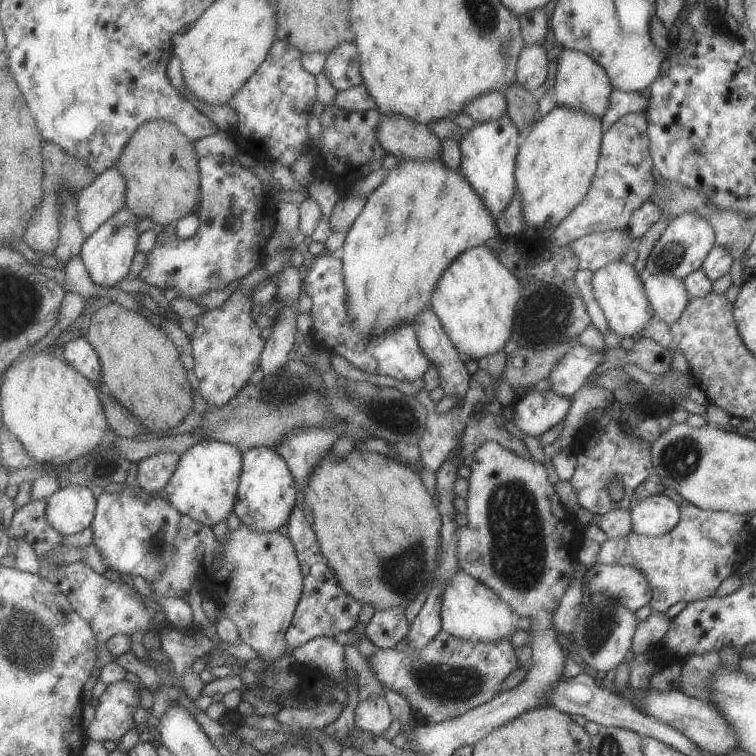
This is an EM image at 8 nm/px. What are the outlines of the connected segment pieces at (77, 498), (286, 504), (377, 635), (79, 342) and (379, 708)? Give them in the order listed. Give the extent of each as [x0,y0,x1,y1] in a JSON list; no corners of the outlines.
[[45,485,96,535],[232,447,298,532],[364,606,409,649],[63,337,100,381],[355,697,394,735]]

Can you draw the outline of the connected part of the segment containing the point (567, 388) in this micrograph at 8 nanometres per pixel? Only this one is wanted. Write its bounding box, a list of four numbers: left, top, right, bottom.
[548,344,604,395]

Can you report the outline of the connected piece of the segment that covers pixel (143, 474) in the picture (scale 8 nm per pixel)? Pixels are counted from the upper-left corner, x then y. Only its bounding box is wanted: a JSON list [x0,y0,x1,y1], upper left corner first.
[135,451,180,494]

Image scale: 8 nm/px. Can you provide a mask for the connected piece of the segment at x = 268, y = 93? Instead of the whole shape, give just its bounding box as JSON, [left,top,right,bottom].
[226,39,316,169]

